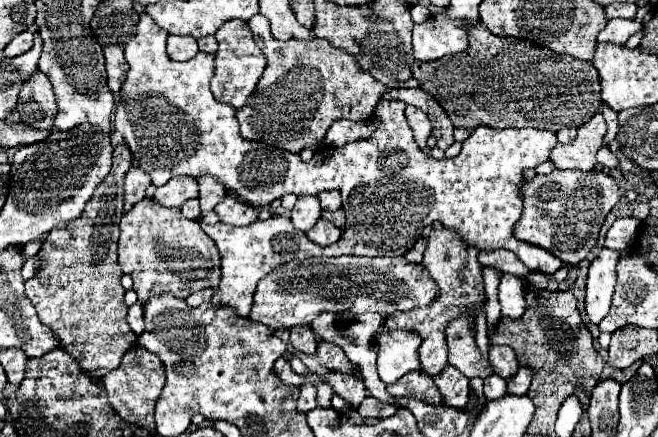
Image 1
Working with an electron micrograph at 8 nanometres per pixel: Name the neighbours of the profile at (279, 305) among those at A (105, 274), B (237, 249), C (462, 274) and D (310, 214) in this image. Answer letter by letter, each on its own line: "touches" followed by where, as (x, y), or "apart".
A: apart
B: touches (258, 283)
C: touches (421, 306)
D: apart

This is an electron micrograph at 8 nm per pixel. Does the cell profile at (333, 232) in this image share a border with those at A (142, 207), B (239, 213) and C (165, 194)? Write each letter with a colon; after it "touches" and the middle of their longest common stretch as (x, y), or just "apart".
A: apart
B: apart
C: apart

